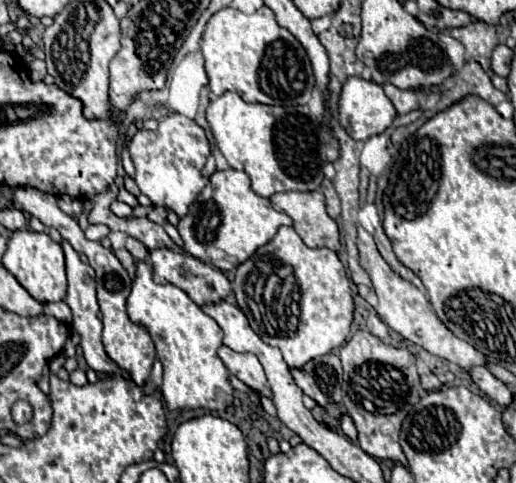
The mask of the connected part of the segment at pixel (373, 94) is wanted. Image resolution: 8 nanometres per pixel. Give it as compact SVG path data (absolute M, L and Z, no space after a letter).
M362 77L346 79L340 99L338 99L338 121L352 139L366 141L370 135L378 135L378 133L386 131L392 125L394 117L396 117L396 109L392 107L390 99L386 97L384 89L378 83L366 81Z

